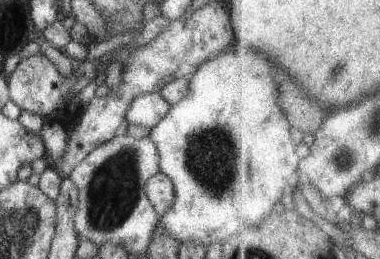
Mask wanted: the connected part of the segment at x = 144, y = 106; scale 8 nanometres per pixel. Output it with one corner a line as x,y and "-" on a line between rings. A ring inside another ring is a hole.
150,92
139,95
131,101
126,111
126,121
136,125
153,128
167,116
172,107
160,92

